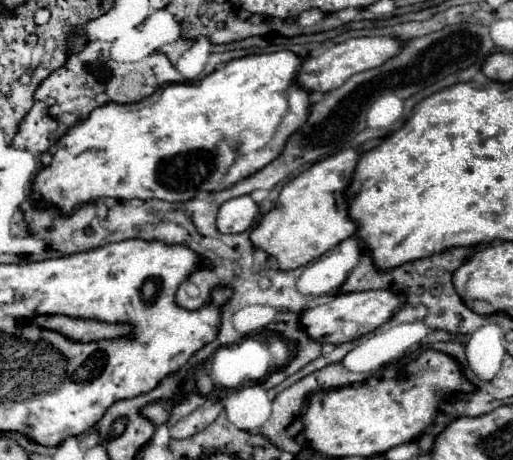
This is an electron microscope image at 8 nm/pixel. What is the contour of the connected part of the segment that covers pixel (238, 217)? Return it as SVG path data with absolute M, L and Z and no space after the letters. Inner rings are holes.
M239 196L221 204L217 214L217 228L223 234L239 234L253 226L259 216L259 204L251 196Z

